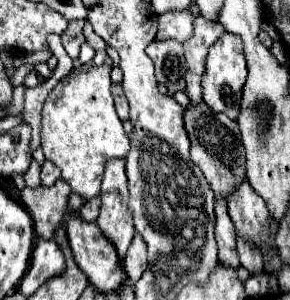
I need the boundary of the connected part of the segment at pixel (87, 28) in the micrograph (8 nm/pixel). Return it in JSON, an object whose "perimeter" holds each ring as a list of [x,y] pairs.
{"perimeter":[[[85,20],[85,26],[83,26],[83,36],[85,36],[85,42],[93,48],[93,50],[105,50],[105,40],[103,38],[99,38],[95,32],[93,32],[93,28],[91,28],[91,24],[89,24],[89,20]]]}

